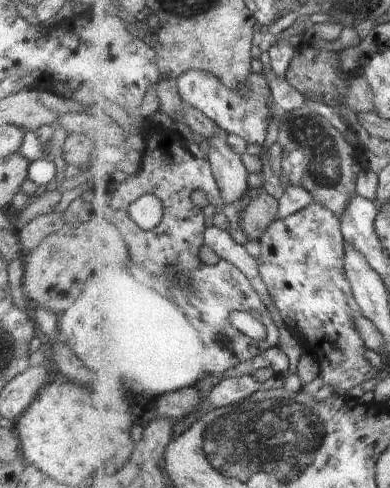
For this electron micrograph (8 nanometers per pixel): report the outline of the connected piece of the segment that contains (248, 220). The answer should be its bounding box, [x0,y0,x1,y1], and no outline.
[239,192,280,240]

